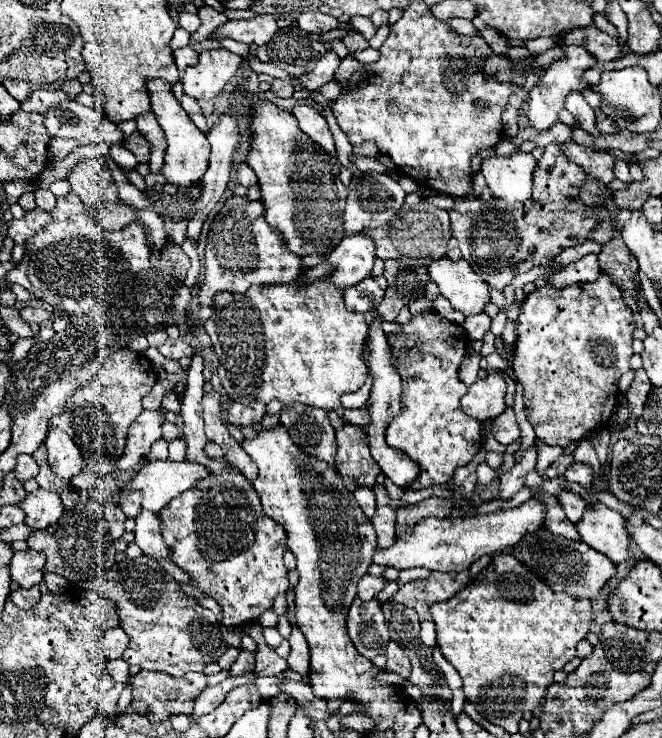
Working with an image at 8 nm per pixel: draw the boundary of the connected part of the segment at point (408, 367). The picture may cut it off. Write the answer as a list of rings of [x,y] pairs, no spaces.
[[[423,312],[413,316],[401,334],[389,334],[389,342],[401,356],[395,360],[395,368],[403,378],[403,392],[401,412],[387,426],[385,440],[391,448],[405,452],[419,464],[419,476],[403,490],[445,486],[459,466],[471,462],[483,440],[481,424],[459,408],[459,400],[467,392],[467,386],[459,380],[459,364],[467,348],[465,330],[437,312]]]

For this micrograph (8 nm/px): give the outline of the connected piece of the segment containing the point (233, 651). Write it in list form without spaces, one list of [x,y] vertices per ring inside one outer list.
[[[231,646],[231,648],[227,648],[227,652],[225,652],[225,654],[223,654],[223,656],[221,656],[219,660],[217,660],[217,662],[219,662],[219,666],[221,666],[223,670],[227,670],[227,668],[231,668],[231,664],[233,664],[233,662],[237,660],[237,656],[239,656],[239,652],[241,652],[239,648],[233,648],[233,646]]]

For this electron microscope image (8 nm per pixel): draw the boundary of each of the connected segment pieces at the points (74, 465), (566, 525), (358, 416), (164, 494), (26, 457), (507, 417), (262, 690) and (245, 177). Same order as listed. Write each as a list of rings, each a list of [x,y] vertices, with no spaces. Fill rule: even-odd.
[[[55,426],[49,428],[45,446],[49,456],[47,462],[57,476],[69,480],[75,474],[79,474],[81,468],[85,466],[79,448],[73,444],[73,440],[65,432],[61,432],[61,428],[55,428]]]
[[[551,504],[551,508],[547,508],[547,524],[545,528],[553,534],[553,536],[563,536],[567,540],[575,540],[579,542],[581,536],[575,528],[575,524],[571,524],[563,512],[563,508],[559,504]]]
[[[365,404],[363,408],[359,408],[359,410],[345,410],[345,416],[343,416],[343,418],[345,418],[347,422],[351,422],[351,424],[365,426],[365,420],[367,420],[365,410],[367,410],[367,404]]]
[[[155,460],[141,468],[131,482],[125,486],[127,490],[143,492],[143,508],[151,512],[159,512],[167,502],[171,502],[181,492],[193,488],[199,480],[209,478],[205,466],[183,460]]]
[[[21,454],[21,456],[17,458],[15,476],[17,476],[21,482],[25,482],[27,478],[35,478],[37,474],[39,474],[39,466],[37,466],[37,462],[33,460],[33,456],[31,456],[31,454]]]
[[[507,408],[501,416],[495,418],[493,436],[503,446],[509,446],[509,444],[519,440],[519,426],[517,426],[517,420],[515,420],[515,412],[511,408]]]
[[[277,676],[275,678],[257,678],[255,686],[257,686],[257,690],[259,690],[259,694],[261,694],[263,700],[269,700],[269,698],[273,698],[279,692],[279,688],[277,688]]]
[[[241,164],[241,166],[239,166],[239,170],[237,170],[237,180],[239,180],[239,184],[243,184],[245,188],[259,186],[259,180],[257,180],[255,172],[253,172],[247,164]]]

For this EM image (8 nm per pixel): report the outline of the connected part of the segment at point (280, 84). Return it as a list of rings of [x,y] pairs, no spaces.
[[[275,80],[271,84],[271,92],[279,98],[291,98],[293,96],[293,86],[289,82],[283,82],[283,80]]]

